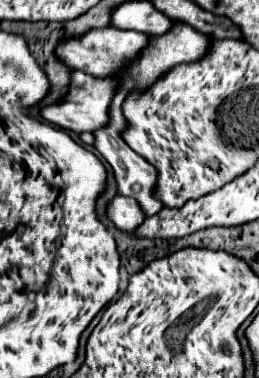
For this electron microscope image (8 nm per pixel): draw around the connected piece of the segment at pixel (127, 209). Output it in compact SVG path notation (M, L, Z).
M121 194L113 196L113 200L107 204L105 216L123 232L133 232L145 220L145 214L141 212L139 204Z

